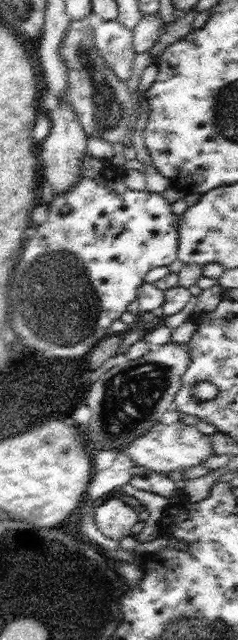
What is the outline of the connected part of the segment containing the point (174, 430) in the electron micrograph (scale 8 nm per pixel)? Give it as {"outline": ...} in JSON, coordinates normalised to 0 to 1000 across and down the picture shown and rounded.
{"outline":[[[672,656],[622,669],[597,681],[563,684],[563,691],[546,691],[513,706],[538,709],[538,716],[597,731],[622,731],[630,738],[714,738],[714,734],[782,734],[798,728],[832,728],[849,722],[849,716],[882,713],[882,681],[840,678],[815,666],[739,659],[739,663],[672,663]]]}

